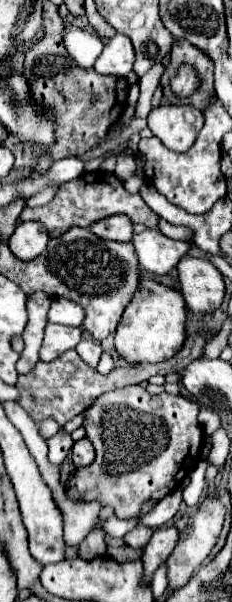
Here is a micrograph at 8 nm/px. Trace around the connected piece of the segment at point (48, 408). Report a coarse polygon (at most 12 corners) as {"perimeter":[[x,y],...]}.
{"perimeter":[[205,333],[169,361],[101,375],[65,351],[19,375],[19,403],[63,427],[103,393],[181,371],[201,355]]}

